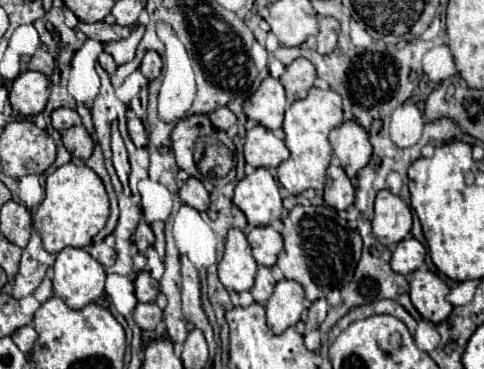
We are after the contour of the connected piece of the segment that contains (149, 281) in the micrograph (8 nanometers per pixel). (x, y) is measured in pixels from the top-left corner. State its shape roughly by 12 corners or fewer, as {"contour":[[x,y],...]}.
{"contour":[[139,272],[135,294],[139,302],[155,302],[159,284],[149,272]]}

